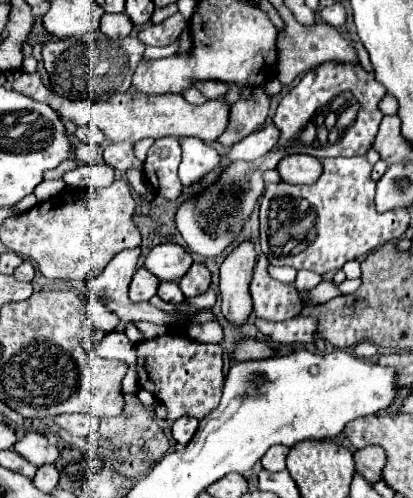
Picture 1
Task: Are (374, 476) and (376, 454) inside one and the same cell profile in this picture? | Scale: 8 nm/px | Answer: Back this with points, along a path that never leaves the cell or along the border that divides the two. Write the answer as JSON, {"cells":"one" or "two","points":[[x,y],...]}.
{"cells":"one","points":[[376,465]]}

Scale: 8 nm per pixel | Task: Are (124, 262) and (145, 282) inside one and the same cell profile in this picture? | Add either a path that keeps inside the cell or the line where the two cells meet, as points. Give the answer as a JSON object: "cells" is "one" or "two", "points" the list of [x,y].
{"cells":"two","points":[[137,269],[136,272],[134,272],[134,275],[132,276],[132,281],[129,285],[128,296],[130,297],[130,300],[135,303],[149,301]]}

